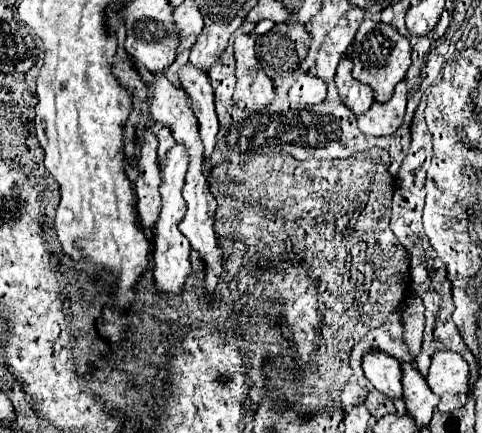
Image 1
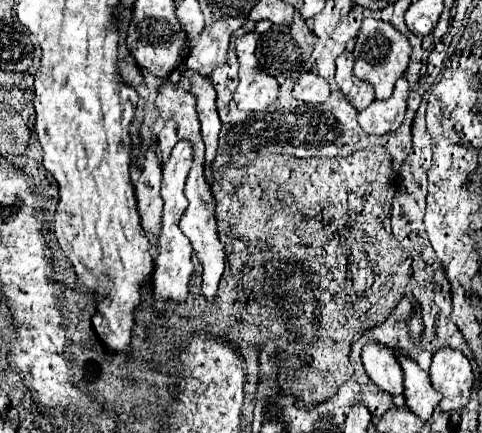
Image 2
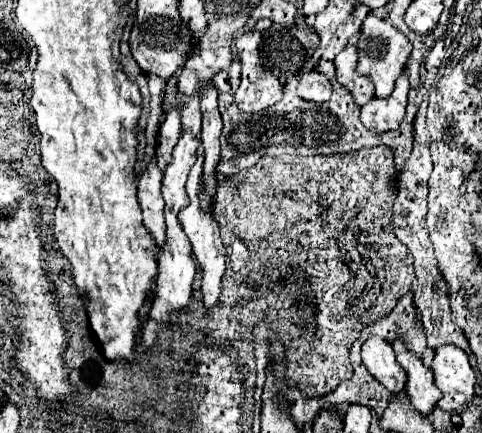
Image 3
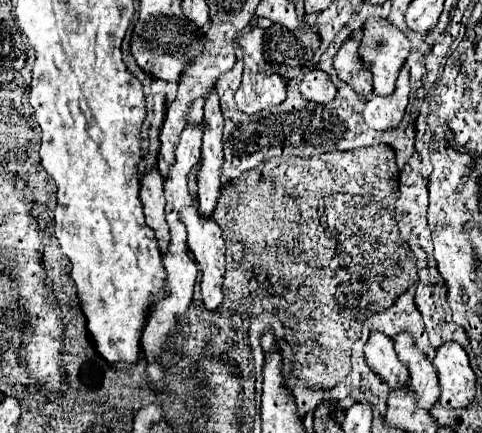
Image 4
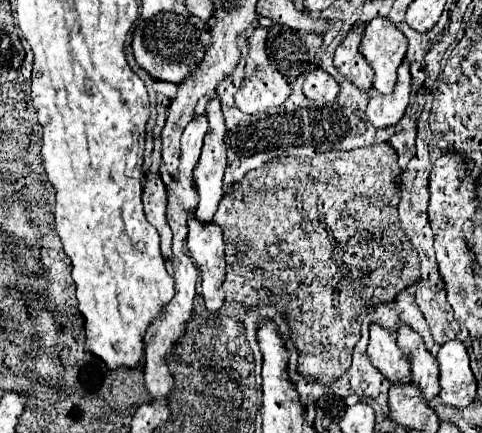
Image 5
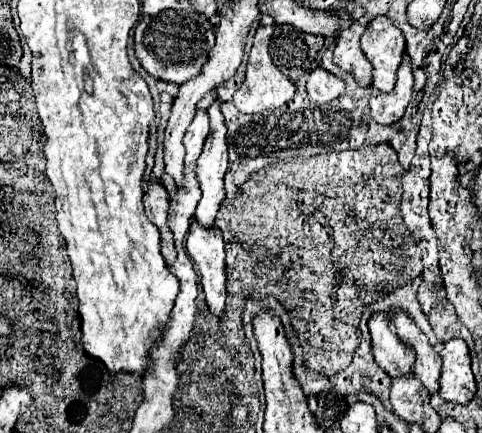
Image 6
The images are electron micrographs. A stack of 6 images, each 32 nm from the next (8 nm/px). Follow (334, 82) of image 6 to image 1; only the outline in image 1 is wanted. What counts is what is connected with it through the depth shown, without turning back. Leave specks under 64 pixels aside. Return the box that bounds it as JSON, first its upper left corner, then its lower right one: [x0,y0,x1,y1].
[288,74,326,104]

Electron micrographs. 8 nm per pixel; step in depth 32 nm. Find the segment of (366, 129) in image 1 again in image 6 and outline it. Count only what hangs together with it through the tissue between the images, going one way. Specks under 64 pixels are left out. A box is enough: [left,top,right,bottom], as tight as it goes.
[370,56,412,126]

